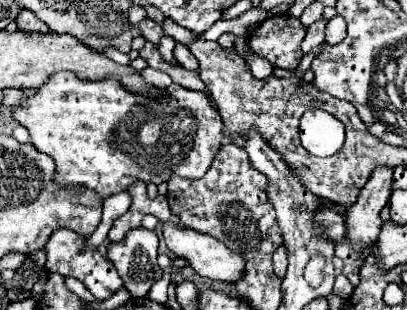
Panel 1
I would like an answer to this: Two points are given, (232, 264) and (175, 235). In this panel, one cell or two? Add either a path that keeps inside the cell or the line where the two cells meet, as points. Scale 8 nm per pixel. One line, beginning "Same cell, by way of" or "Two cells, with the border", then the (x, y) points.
Same cell, by way of (223, 264), (205, 253)

